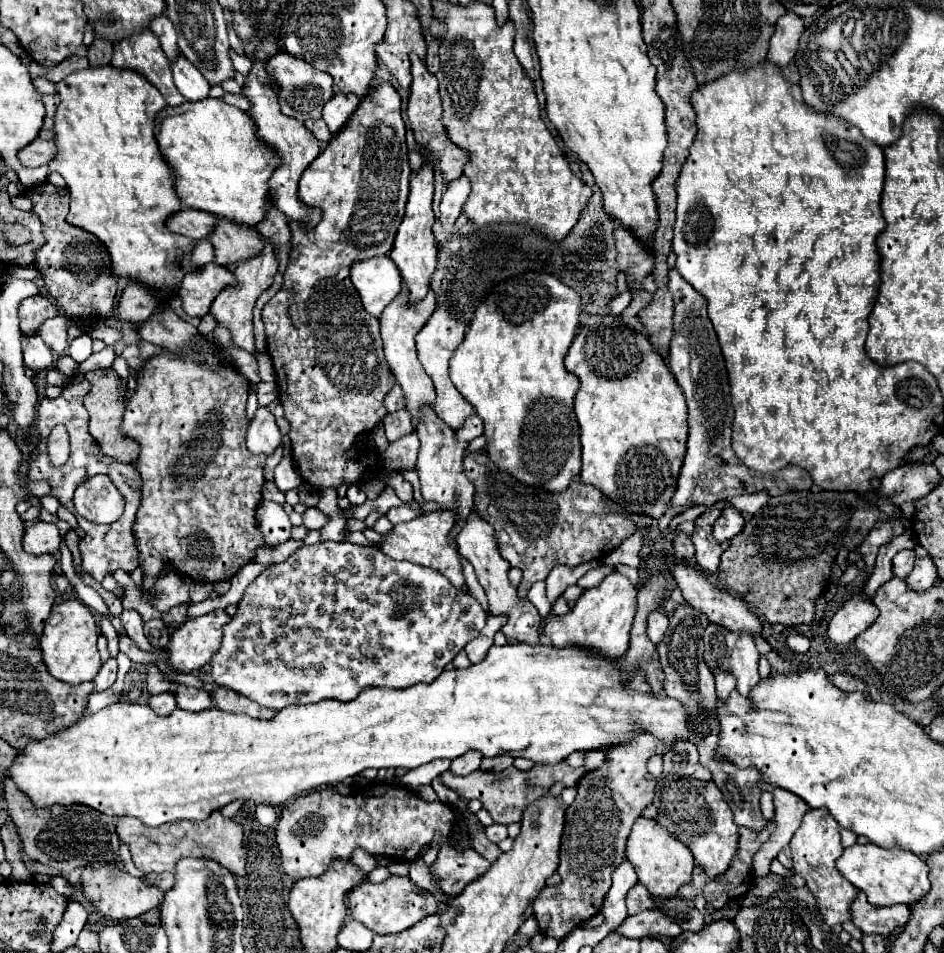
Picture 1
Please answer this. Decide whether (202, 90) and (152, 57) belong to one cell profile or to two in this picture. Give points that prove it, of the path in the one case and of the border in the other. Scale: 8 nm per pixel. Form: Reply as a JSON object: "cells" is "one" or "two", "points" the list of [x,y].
{"cells":"two","points":[[171,61],[172,77],[176,89],[185,97],[186,101]]}

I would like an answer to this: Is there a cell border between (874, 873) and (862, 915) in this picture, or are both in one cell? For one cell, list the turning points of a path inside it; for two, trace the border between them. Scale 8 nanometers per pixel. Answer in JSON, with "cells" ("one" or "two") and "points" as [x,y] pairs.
{"cells":"two","points":[[860,891],[864,892],[867,895],[867,900],[871,904],[874,904],[875,906],[894,906],[895,904],[910,905]]}

